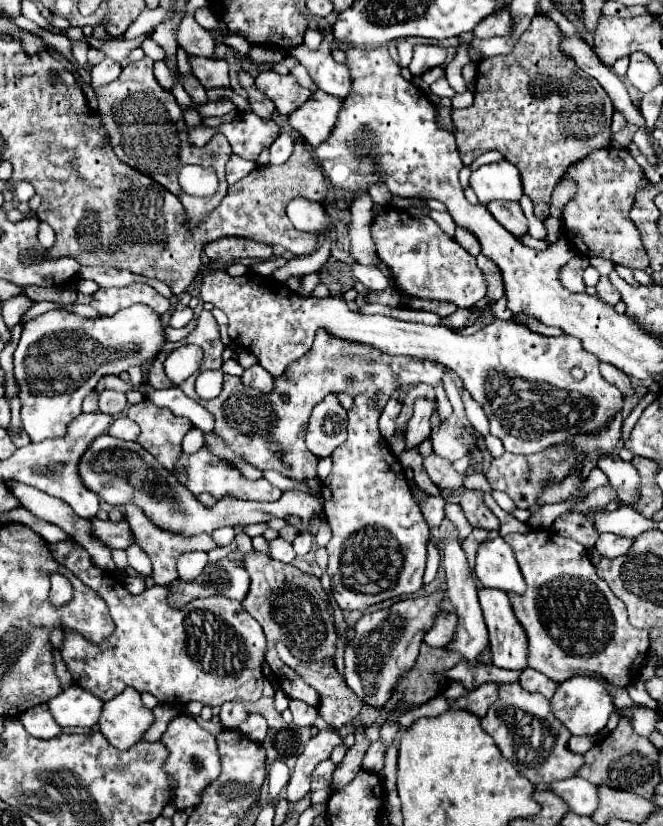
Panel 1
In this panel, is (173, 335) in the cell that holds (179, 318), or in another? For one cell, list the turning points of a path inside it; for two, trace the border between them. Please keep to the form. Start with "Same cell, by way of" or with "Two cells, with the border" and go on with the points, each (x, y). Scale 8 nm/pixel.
Two cells, with the border (167, 327), (182, 329), (182, 327), (186, 327), (186, 325), (188, 325), (188, 323), (190, 323), (190, 321), (192, 321), (192, 319), (194, 318)

